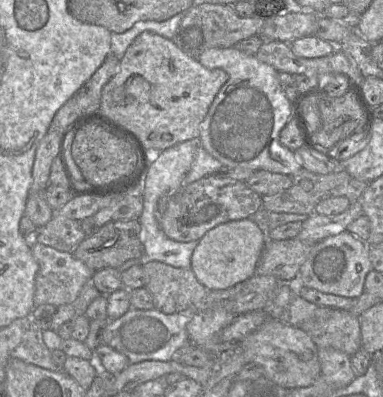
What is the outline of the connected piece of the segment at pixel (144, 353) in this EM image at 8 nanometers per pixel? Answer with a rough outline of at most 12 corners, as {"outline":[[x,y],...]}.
{"outline":[[130,308],[100,343],[129,364],[172,361],[189,342],[193,309]]}

